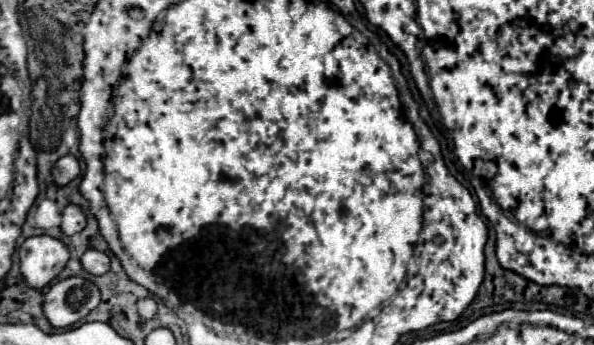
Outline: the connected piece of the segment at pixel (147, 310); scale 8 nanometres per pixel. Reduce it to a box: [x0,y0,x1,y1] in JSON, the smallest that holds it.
[137,298,157,320]

